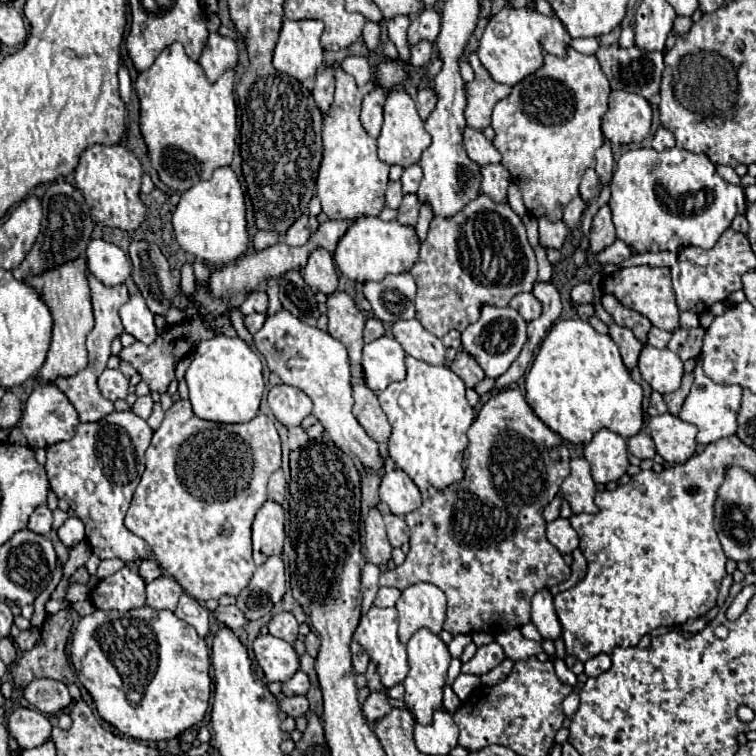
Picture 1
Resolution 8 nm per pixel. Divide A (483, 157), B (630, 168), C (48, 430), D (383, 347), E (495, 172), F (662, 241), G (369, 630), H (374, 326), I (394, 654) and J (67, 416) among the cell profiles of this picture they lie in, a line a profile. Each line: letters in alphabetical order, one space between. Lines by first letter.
A
B F
C J
D
E
G I
H

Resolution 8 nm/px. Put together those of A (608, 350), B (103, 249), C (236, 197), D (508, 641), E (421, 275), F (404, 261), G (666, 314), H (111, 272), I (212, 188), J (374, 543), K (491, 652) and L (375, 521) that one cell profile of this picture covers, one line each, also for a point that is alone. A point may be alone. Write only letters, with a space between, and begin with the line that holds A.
A
B H
C I
D
E
F
G
J L
K

